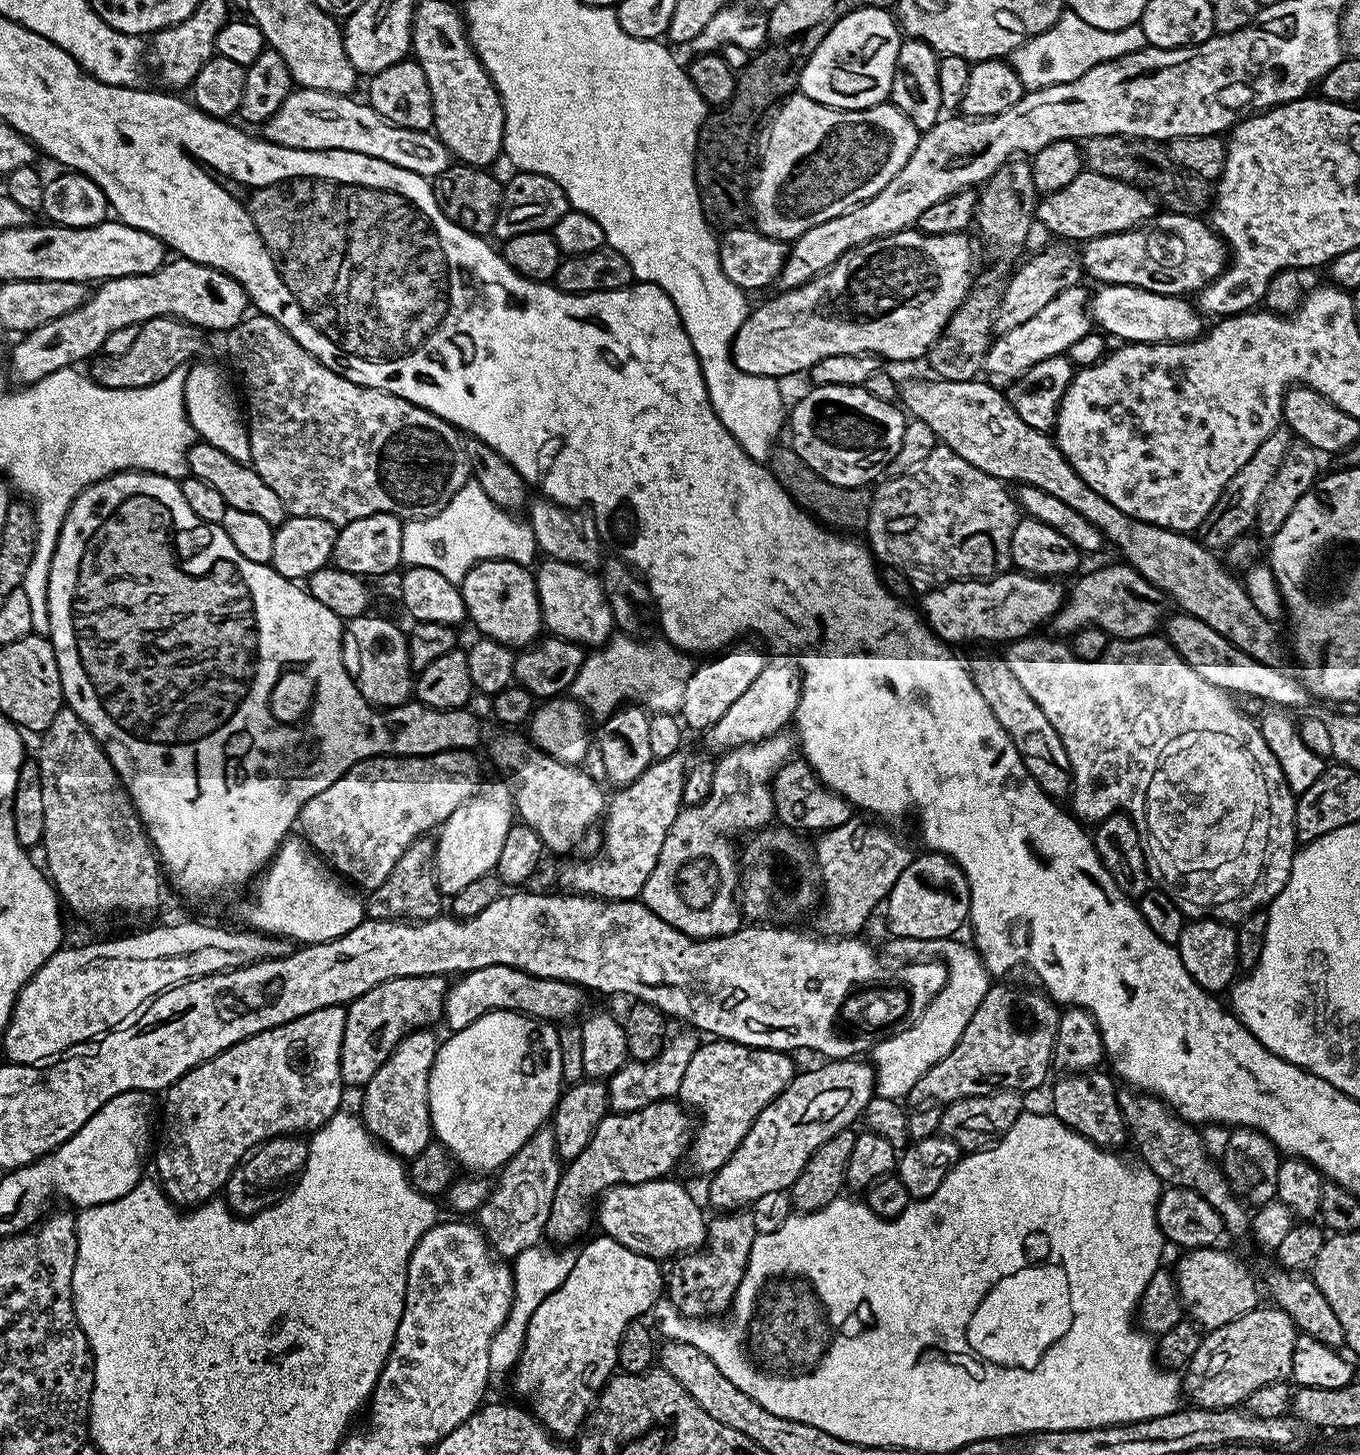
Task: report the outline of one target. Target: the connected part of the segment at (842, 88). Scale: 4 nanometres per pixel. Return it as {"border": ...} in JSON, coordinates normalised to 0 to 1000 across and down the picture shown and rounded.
{"border":[[[632,5],[617,12],[587,49],[587,60],[599,70],[627,77],[654,68],[663,22],[652,5]]]}

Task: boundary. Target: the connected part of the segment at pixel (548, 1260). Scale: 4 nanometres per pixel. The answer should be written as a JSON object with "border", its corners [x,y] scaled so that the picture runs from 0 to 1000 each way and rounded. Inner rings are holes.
{"border":[[[415,856],[411,859],[408,857],[406,857],[407,858],[400,857],[388,858],[378,864],[378,871],[376,871],[376,899],[374,902],[371,910],[365,914],[360,922],[360,936],[363,941],[379,941],[379,935],[382,933],[382,929],[385,927],[385,918],[393,900],[396,900],[396,898],[399,898],[400,893],[404,889],[407,889],[407,887],[410,887],[410,884],[413,884],[413,881],[416,881],[419,873],[422,873],[424,861],[423,857]]]}

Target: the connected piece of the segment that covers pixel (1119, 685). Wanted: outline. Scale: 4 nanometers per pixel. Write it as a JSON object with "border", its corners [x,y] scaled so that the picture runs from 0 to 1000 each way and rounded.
{"border":[[[765,436],[754,437],[751,440],[745,440],[740,443],[741,453],[740,457],[749,468],[751,469],[752,474],[760,482],[766,487],[775,502],[778,503],[786,519],[786,526],[788,527],[788,539],[787,551],[788,557],[795,564],[808,565],[813,564],[821,557],[818,554],[822,550],[822,544],[847,544],[846,546],[846,562],[847,562],[847,573],[850,573],[850,579],[857,584],[853,591],[859,592],[847,592],[844,597],[846,607],[852,612],[857,613],[869,625],[869,628],[874,632],[899,632],[901,635],[908,636],[915,632],[917,630],[921,630],[923,627],[932,625],[935,619],[946,609],[948,603],[948,598],[950,597],[950,591],[954,585],[954,575],[951,568],[951,559],[953,559],[953,547],[946,540],[943,533],[943,526],[940,526],[940,521],[931,513],[931,507],[928,507],[924,496],[912,490],[912,487],[908,484],[907,479],[887,469],[887,466],[881,466],[881,460],[878,460],[868,451],[862,446],[858,439],[852,436],[840,437],[836,440],[821,440],[815,442],[814,447],[807,454],[796,454],[790,450],[788,445],[779,440],[770,440]]]}

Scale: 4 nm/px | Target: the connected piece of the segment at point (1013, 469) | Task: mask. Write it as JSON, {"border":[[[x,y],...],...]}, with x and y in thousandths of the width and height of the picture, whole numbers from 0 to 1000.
{"border":[[[685,260],[685,261],[668,261],[662,264],[661,277],[664,282],[671,289],[681,290],[684,296],[687,296],[689,303],[693,307],[701,309],[704,315],[710,315],[713,320],[719,320],[725,326],[739,331],[747,330],[748,333],[757,333],[769,340],[775,340],[775,342],[779,342],[780,345],[784,345],[784,348],[788,348],[792,353],[796,353],[799,359],[807,363],[813,370],[818,374],[824,379],[826,387],[830,388],[840,397],[843,397],[849,403],[852,404],[860,413],[865,415],[868,421],[881,425],[887,427],[899,438],[901,438],[910,447],[919,449],[929,456],[942,456],[944,451],[944,445],[941,443],[941,437],[938,435],[939,430],[933,427],[925,421],[919,411],[914,401],[911,398],[906,397],[907,394],[899,387],[893,379],[882,373],[879,368],[869,366],[861,366],[859,363],[852,363],[846,359],[840,359],[831,353],[825,353],[819,345],[813,345],[807,337],[799,334],[796,329],[787,320],[787,318],[781,312],[781,309],[776,306],[776,302],[770,297],[760,296],[760,293],[754,293],[751,287],[746,282],[746,279],[741,276],[740,271],[736,267],[727,264],[726,260],[718,260],[716,261],[693,261]]]}

